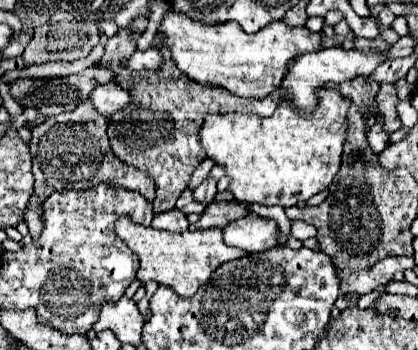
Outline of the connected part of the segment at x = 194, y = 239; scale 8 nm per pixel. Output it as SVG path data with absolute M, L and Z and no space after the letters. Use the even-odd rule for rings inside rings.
M128 215L118 219L118 223L114 223L114 229L116 229L116 235L140 257L140 269L136 271L136 279L140 279L142 283L148 283L154 279L156 283L172 287L180 297L192 297L198 291L198 287L208 281L212 271L220 263L226 263L244 255L244 251L236 247L228 247L224 243L220 229L172 233L172 231L160 231L154 227L142 227L130 221Z

